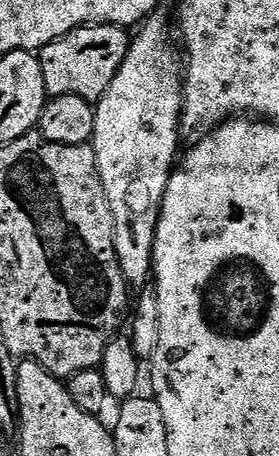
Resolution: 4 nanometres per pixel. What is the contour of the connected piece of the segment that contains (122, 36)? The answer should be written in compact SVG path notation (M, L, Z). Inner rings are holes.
M83 25L67 35L47 43L39 50L43 67L43 83L49 97L75 95L79 99L96 103L111 87L111 79L119 71L129 50L130 34L119 25Z

